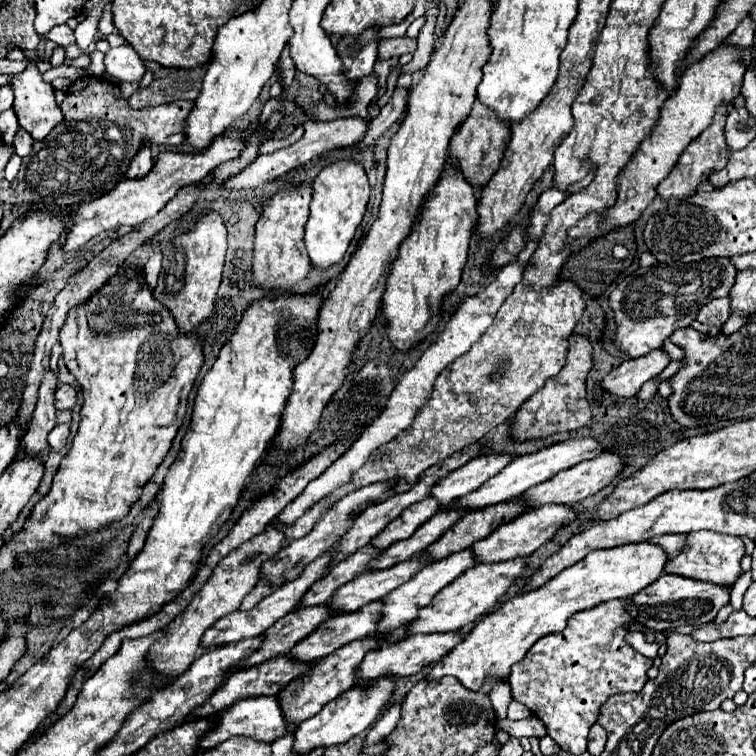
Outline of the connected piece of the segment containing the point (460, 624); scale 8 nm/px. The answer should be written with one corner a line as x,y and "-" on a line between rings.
514,558
506,562
490,562
490,564
476,564
474,568
466,570
460,578
456,578
452,584
442,588
434,600
422,608
416,620
412,620
414,628
410,628
410,634
432,634
432,632
452,632
460,630
468,624
480,622
490,610
494,610
496,602
508,592
510,584
514,584
522,572
528,566
528,558

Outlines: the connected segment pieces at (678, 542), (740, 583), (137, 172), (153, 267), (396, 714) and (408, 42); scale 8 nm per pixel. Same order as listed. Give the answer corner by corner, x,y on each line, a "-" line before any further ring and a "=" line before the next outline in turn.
672,534
672,536
662,536
662,538
652,538
650,542
662,546
664,552
666,552
666,556
672,560
674,556
678,556
678,552
682,552
682,548
684,548
684,538
686,538
686,536
=
750,571
742,574
735,582
732,592
730,593
730,604
734,611
742,609
744,593
752,582
=
142,148
142,152
138,152
138,158
134,158
130,162
130,168
128,168
128,178
130,180
138,180
138,178
144,178
150,170
152,170
154,162
152,162
152,156
150,156
150,148
=
154,252
154,254
152,254
152,258
150,258
150,260
146,262
146,266
144,266
148,288
156,288
158,274
160,274
160,258
162,258
162,254
160,254
160,252
=
394,704
386,710
386,714
380,716
380,720
374,724
374,728
370,728
370,732
366,736
366,742
364,742
364,748
382,742
396,728
398,720
400,720
400,704
=
388,38
388,40
380,40
380,48
378,48
378,62
390,60
394,56
402,56
406,52
414,52
416,50
416,38

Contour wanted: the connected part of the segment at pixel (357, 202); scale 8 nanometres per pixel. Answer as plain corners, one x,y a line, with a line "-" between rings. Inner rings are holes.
336,160
320,170
312,186
310,218
304,230
304,244
312,266
326,270
342,260
356,234
356,226
362,222
368,198
370,184
362,164
354,160

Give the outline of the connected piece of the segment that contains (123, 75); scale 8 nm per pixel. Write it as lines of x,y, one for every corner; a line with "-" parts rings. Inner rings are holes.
130,44
108,50
104,64
106,64
106,74
122,82
140,82
146,72
144,62
140,60
140,56
134,52

